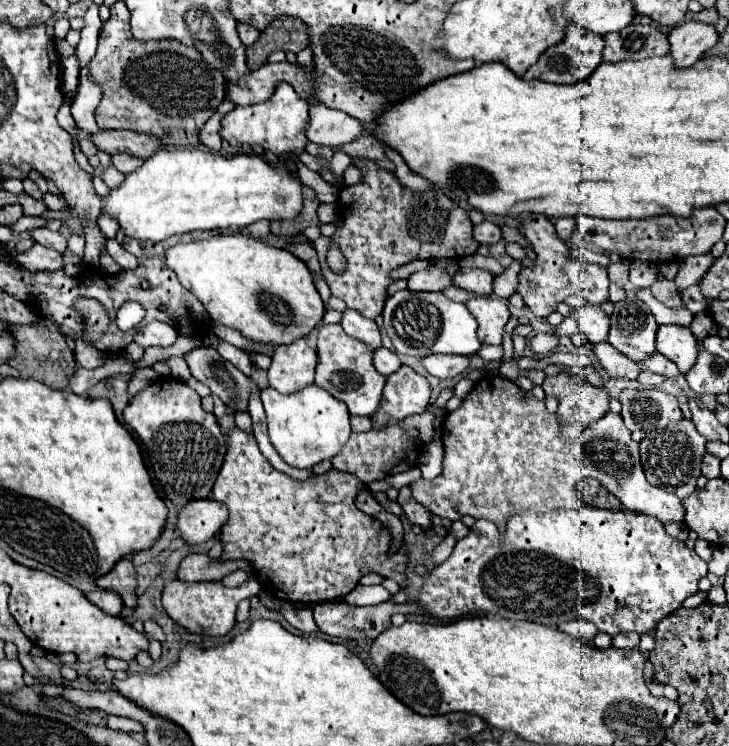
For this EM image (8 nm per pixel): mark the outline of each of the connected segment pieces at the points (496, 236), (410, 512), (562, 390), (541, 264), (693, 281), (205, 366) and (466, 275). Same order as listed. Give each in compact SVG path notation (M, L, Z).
M483 221L483 223L473 227L473 239L477 243L483 243L483 245L495 245L503 239L503 235L501 235L501 229L495 223Z
M405 485L405 487L399 489L397 503L401 505L405 517L407 517L413 525L417 525L417 527L421 527L421 529L429 529L429 527L431 527L433 513L431 513L427 507L423 507L421 503L417 503L417 501L413 499L409 485Z
M565 373L547 375L541 387L543 387L543 391L549 397L557 397L559 399L557 421L559 421L559 427L561 427L561 437L565 441L569 441L569 443L579 441L583 429L587 429L591 423L599 421L601 417L605 417L609 413L609 395L603 389L597 389L597 387L593 387L587 381L581 381L579 377L565 375Z
M521 215L519 219L521 219L519 231L531 243L533 251L537 253L537 259L535 259L533 267L521 267L517 293L523 297L525 305L529 307L529 311L533 315L547 317L549 313L553 313L557 309L559 303L563 303L567 297L573 295L569 279L567 279L565 271L563 271L567 261L569 261L569 247L567 247L565 241L561 241L557 237L555 227L549 221L549 217L545 217L545 215Z
M705 253L705 255L689 255L681 261L677 277L675 277L675 285L679 291L687 289L689 285L697 285L701 281L701 277L707 273L707 269L713 263L713 255Z
M197 347L185 353L185 361L191 375L209 385L213 395L217 395L225 407L233 411L247 411L251 393L259 391L259 385L251 377L243 375L235 365L225 361L213 347Z
M459 269L453 275L453 285L461 287L465 291L473 291L473 293L481 293L481 295L491 295L491 283L493 283L493 275L485 269Z

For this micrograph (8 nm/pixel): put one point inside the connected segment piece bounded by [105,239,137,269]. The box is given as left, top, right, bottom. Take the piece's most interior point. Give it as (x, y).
(126, 260)

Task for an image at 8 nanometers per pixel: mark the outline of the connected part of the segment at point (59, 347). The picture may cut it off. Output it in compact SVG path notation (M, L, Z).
M35 311L39 317L39 323L35 325L13 325L11 333L17 339L17 353L13 359L9 359L9 365L15 367L21 375L21 379L35 379L45 383L51 389L63 391L69 387L69 379L75 373L75 357L73 351L69 349L65 335L59 331L59 327L51 321L39 315L39 311Z

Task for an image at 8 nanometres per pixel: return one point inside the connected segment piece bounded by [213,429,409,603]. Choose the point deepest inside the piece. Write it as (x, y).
(308, 543)

